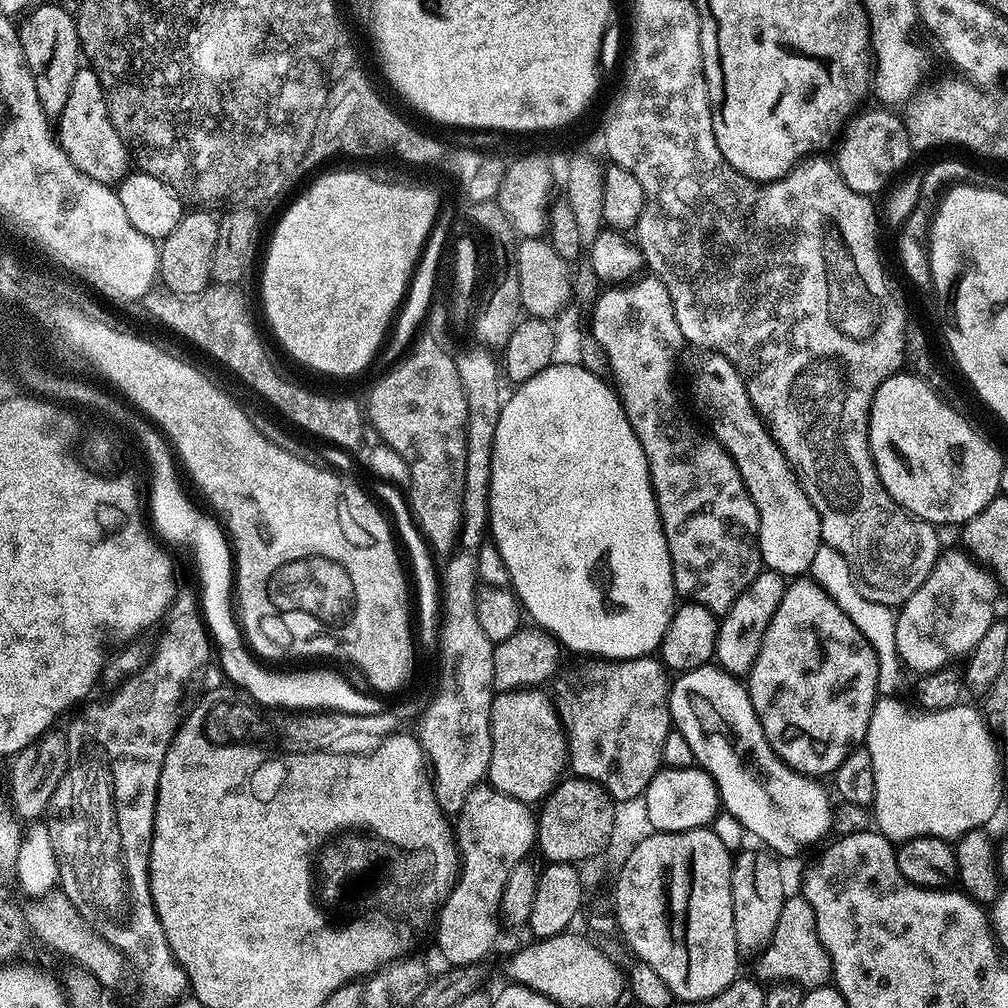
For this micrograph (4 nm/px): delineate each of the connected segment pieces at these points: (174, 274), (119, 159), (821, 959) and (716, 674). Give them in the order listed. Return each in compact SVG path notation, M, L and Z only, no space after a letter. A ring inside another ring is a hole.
M188 210L184 217L159 241L160 271L158 280L167 291L179 296L193 296L205 292L213 283L212 263L214 246L218 246L219 219L208 210ZM164 283L164 284L163 284Z
M80 66L74 75L73 85L62 110L58 125L58 143L67 154L70 163L82 174L86 174L99 184L119 185L129 175L130 149L118 134L108 113L108 103L104 101L104 87L100 85L98 74L90 66Z
M803 894L789 895L782 906L778 924L767 948L759 954L761 981L791 982L801 988L823 988L832 980L832 963L828 951L818 938L818 926L810 902Z
M719 666L695 668L687 673L686 680L688 692L672 690L668 693L672 722L675 731L680 732L690 750L694 750L696 764L708 772L710 778L714 778L723 811L733 815L749 837L757 836L766 847L773 848L768 850L777 857L796 856L803 848L818 843L827 834L828 828L830 832L833 827L833 801L828 801L819 779L794 771L776 755L762 730L762 722L758 722L758 714L750 702L747 687Z

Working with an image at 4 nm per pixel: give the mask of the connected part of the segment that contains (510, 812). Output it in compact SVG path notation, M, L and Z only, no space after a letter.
M477 786L458 813L454 835L460 854L460 871L452 893L440 905L434 921L436 944L449 965L479 964L495 946L496 935L500 932L500 903L506 878L510 878L514 866L525 863L527 856L524 855L531 848L533 851L536 844L536 816L529 805L502 794L497 788Z

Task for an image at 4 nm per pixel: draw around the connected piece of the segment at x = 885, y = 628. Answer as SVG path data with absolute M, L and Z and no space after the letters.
M822 546L818 550L818 554L814 554L810 576L822 586L822 590L826 590L826 594L830 594L830 598L834 598L834 602L838 602L838 606L842 606L846 618L850 618L850 622L854 622L854 626L858 626L858 630L866 638L866 642L870 642L870 646L878 658L879 695L895 697L900 692L898 691L900 679L906 676L896 645L896 612L887 604L870 602L870 598L866 598L860 593L856 585L856 577L853 576L846 558L842 558L842 554L838 554L838 550Z

